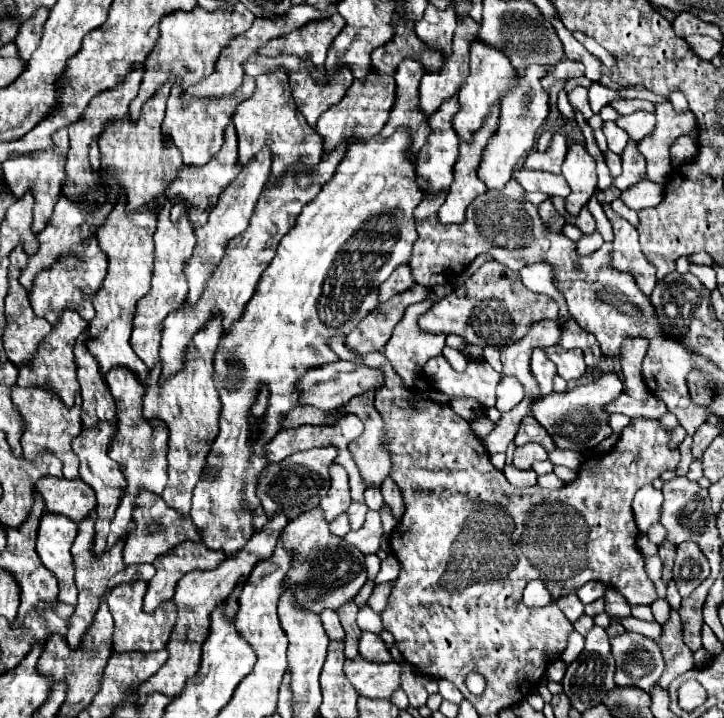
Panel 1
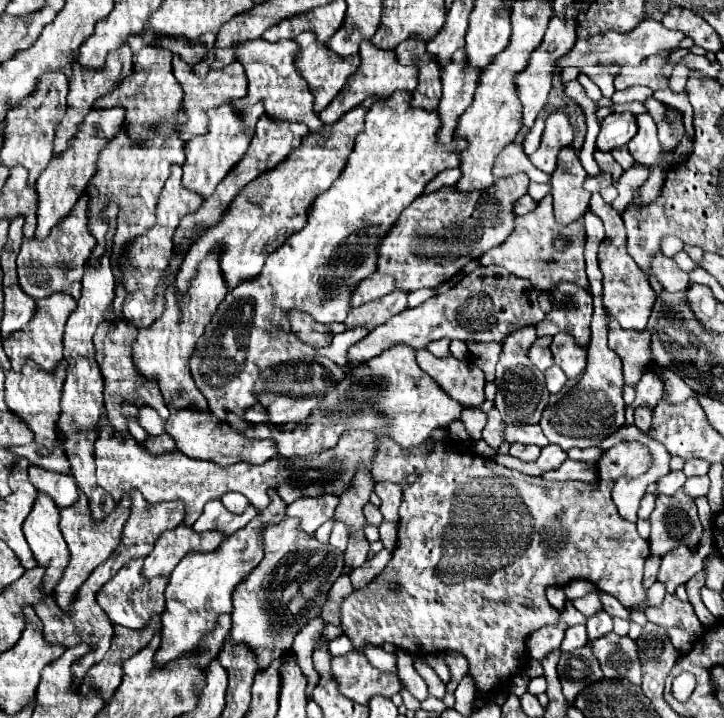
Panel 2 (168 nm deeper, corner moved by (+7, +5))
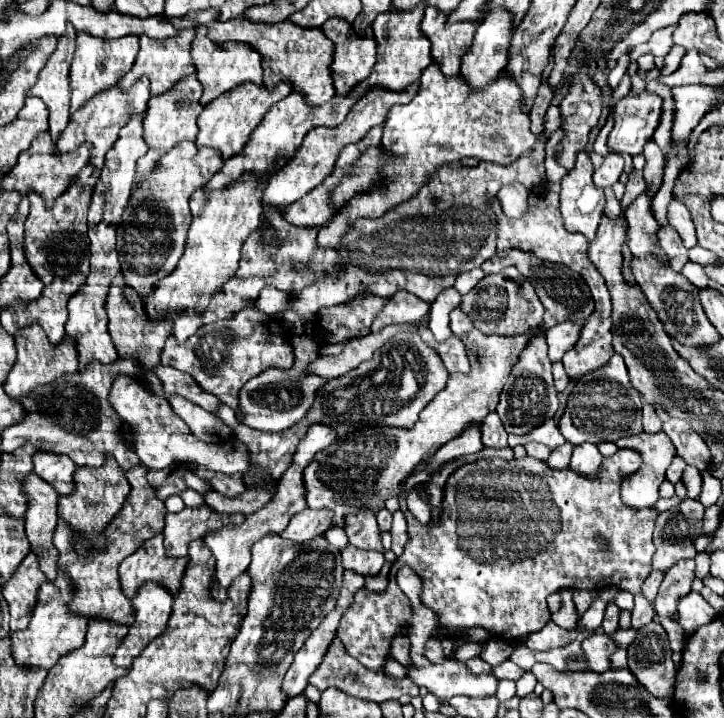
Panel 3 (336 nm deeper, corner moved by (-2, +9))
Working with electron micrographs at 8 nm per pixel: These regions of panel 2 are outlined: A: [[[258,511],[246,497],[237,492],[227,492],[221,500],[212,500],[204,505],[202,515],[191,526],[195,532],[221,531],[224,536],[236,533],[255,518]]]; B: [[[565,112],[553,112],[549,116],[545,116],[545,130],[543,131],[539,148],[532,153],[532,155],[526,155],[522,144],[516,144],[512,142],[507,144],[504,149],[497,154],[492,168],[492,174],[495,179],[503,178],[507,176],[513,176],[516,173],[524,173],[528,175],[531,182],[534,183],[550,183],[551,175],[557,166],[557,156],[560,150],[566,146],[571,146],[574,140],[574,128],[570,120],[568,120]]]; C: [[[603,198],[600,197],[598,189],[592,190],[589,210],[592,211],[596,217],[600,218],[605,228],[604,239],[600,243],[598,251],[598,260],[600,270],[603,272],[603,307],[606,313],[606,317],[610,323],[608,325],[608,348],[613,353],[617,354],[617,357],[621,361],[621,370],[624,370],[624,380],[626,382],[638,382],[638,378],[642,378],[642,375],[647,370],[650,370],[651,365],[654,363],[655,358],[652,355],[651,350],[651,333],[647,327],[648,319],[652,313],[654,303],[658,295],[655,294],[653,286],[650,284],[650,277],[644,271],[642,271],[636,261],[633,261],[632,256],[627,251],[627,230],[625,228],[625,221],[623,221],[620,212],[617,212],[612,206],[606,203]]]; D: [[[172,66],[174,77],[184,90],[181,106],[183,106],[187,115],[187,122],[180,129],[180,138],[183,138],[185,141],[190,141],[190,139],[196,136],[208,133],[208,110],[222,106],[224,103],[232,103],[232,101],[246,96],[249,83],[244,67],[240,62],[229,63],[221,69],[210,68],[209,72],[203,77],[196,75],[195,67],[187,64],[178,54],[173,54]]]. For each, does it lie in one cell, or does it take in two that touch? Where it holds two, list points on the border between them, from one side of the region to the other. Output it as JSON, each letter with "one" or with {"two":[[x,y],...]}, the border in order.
{"A":{"two":[[221,500],[228,509],[235,513],[239,513],[249,505]]},"B":{"two":[[529,155],[528,158],[534,165],[550,175]]},"C":{"two":[[610,322],[616,321],[626,328],[646,328]]},"D":"one"}

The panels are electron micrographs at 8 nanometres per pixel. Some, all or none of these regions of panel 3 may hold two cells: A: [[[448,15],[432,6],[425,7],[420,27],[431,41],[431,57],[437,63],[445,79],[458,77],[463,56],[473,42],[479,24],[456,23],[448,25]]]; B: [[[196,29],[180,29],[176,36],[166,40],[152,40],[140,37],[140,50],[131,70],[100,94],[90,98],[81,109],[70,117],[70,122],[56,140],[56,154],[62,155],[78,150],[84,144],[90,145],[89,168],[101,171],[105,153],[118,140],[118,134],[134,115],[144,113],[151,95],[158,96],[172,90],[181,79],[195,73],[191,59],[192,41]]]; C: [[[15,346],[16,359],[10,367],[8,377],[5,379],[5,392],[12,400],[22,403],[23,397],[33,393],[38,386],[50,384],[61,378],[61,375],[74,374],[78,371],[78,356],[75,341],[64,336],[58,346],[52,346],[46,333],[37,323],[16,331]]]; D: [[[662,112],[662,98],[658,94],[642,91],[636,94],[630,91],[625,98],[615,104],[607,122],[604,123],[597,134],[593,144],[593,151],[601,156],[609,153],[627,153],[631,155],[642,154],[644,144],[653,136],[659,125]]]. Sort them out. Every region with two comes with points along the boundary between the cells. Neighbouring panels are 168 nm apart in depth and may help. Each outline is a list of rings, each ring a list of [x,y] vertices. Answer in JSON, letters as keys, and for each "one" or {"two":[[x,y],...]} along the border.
{"A":"one","B":{"two":[[115,85],[127,89],[139,77],[145,76],[148,79],[149,92],[151,94]]},"C":"one","D":{"two":[[611,114],[613,125],[607,134],[606,141],[610,152]]}}

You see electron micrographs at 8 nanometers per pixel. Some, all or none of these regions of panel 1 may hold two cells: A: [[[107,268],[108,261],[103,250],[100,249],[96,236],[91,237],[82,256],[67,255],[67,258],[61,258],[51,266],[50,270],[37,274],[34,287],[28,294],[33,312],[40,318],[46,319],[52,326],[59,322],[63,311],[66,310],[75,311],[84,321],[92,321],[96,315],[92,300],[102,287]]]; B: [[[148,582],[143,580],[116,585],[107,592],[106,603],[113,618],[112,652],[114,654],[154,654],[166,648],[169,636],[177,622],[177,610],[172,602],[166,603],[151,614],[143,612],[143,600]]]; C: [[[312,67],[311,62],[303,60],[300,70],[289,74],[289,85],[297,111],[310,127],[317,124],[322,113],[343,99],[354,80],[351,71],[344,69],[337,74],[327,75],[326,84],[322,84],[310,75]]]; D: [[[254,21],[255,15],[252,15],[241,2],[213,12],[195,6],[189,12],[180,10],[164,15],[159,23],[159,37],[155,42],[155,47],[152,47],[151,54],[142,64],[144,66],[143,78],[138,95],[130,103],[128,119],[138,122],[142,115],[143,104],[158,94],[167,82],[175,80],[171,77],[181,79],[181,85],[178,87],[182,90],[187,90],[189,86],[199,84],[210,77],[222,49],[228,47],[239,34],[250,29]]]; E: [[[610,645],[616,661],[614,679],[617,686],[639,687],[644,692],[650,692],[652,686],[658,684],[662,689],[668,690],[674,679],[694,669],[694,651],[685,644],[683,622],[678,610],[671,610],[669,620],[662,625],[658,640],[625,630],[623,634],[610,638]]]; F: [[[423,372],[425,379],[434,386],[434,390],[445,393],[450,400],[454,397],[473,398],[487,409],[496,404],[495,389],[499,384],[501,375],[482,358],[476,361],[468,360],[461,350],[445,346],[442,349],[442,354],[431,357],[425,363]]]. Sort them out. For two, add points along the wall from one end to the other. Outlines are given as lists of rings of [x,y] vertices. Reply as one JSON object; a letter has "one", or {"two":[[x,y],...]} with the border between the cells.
{"A":"one","B":"one","C":"one","D":"one","E":{"two":[[656,640],[655,642],[664,660],[664,668],[658,683]]},"F":{"two":[[443,354],[447,362],[458,371],[462,371],[466,367],[468,360]]}}

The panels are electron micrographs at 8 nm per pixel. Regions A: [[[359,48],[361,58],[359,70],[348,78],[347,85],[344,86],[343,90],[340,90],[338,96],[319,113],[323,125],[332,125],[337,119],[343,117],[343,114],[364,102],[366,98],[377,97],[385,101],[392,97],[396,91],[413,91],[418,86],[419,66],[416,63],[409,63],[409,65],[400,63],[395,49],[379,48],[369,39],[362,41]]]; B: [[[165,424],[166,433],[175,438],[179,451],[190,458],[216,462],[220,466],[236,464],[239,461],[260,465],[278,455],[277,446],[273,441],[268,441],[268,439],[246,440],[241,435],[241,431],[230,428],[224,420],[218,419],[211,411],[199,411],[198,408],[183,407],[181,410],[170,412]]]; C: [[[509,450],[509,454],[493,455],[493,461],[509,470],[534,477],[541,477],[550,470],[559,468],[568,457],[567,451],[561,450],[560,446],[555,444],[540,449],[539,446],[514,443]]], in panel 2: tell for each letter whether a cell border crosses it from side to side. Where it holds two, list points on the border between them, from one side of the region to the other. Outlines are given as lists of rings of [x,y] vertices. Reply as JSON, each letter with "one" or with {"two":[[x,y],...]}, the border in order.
{"A":"one","B":"one","C":{"two":[[541,449],[538,457],[532,460],[519,459],[509,454]]}}

